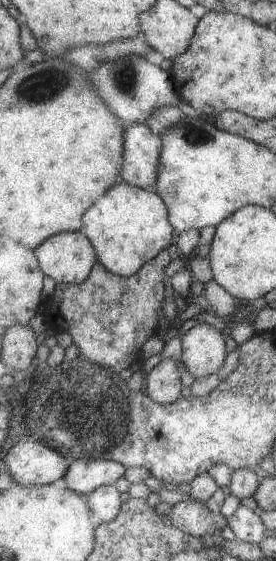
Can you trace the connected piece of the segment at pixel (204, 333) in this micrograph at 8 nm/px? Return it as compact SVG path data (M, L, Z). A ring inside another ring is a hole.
M199 323L180 336L180 359L195 379L217 374L219 368L225 364L227 348L223 337L224 332L219 332L206 323Z

